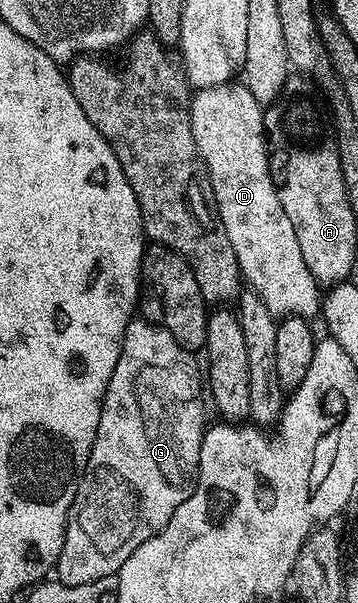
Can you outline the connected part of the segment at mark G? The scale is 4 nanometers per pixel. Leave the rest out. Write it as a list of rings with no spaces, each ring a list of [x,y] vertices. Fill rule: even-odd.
[[[132,319],[128,323],[120,351],[120,359],[116,363],[116,371],[112,371],[112,379],[108,383],[106,394],[102,400],[100,423],[96,427],[96,439],[92,443],[90,458],[84,472],[78,478],[78,484],[74,491],[74,501],[70,505],[70,514],[66,517],[66,538],[56,566],[57,580],[63,581],[65,585],[88,583],[96,579],[104,579],[104,575],[117,573],[128,559],[128,555],[132,555],[132,551],[136,551],[136,547],[140,547],[140,543],[156,536],[168,523],[168,519],[172,519],[176,507],[180,507],[180,503],[184,503],[184,499],[188,499],[188,495],[192,495],[192,491],[198,482],[202,434],[208,425],[208,420],[206,421],[208,409],[202,404],[204,373],[200,368],[199,358],[197,361],[194,357],[197,356],[191,350],[184,348],[167,329],[161,329],[160,326],[145,319]]]

